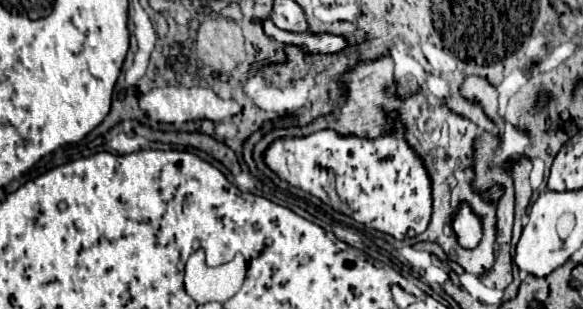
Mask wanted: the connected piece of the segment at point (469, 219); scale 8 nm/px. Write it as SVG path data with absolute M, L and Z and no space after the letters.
M459 203L453 219L451 219L451 227L457 235L457 243L465 249L475 249L483 237L483 223L481 217L473 213L469 203Z

